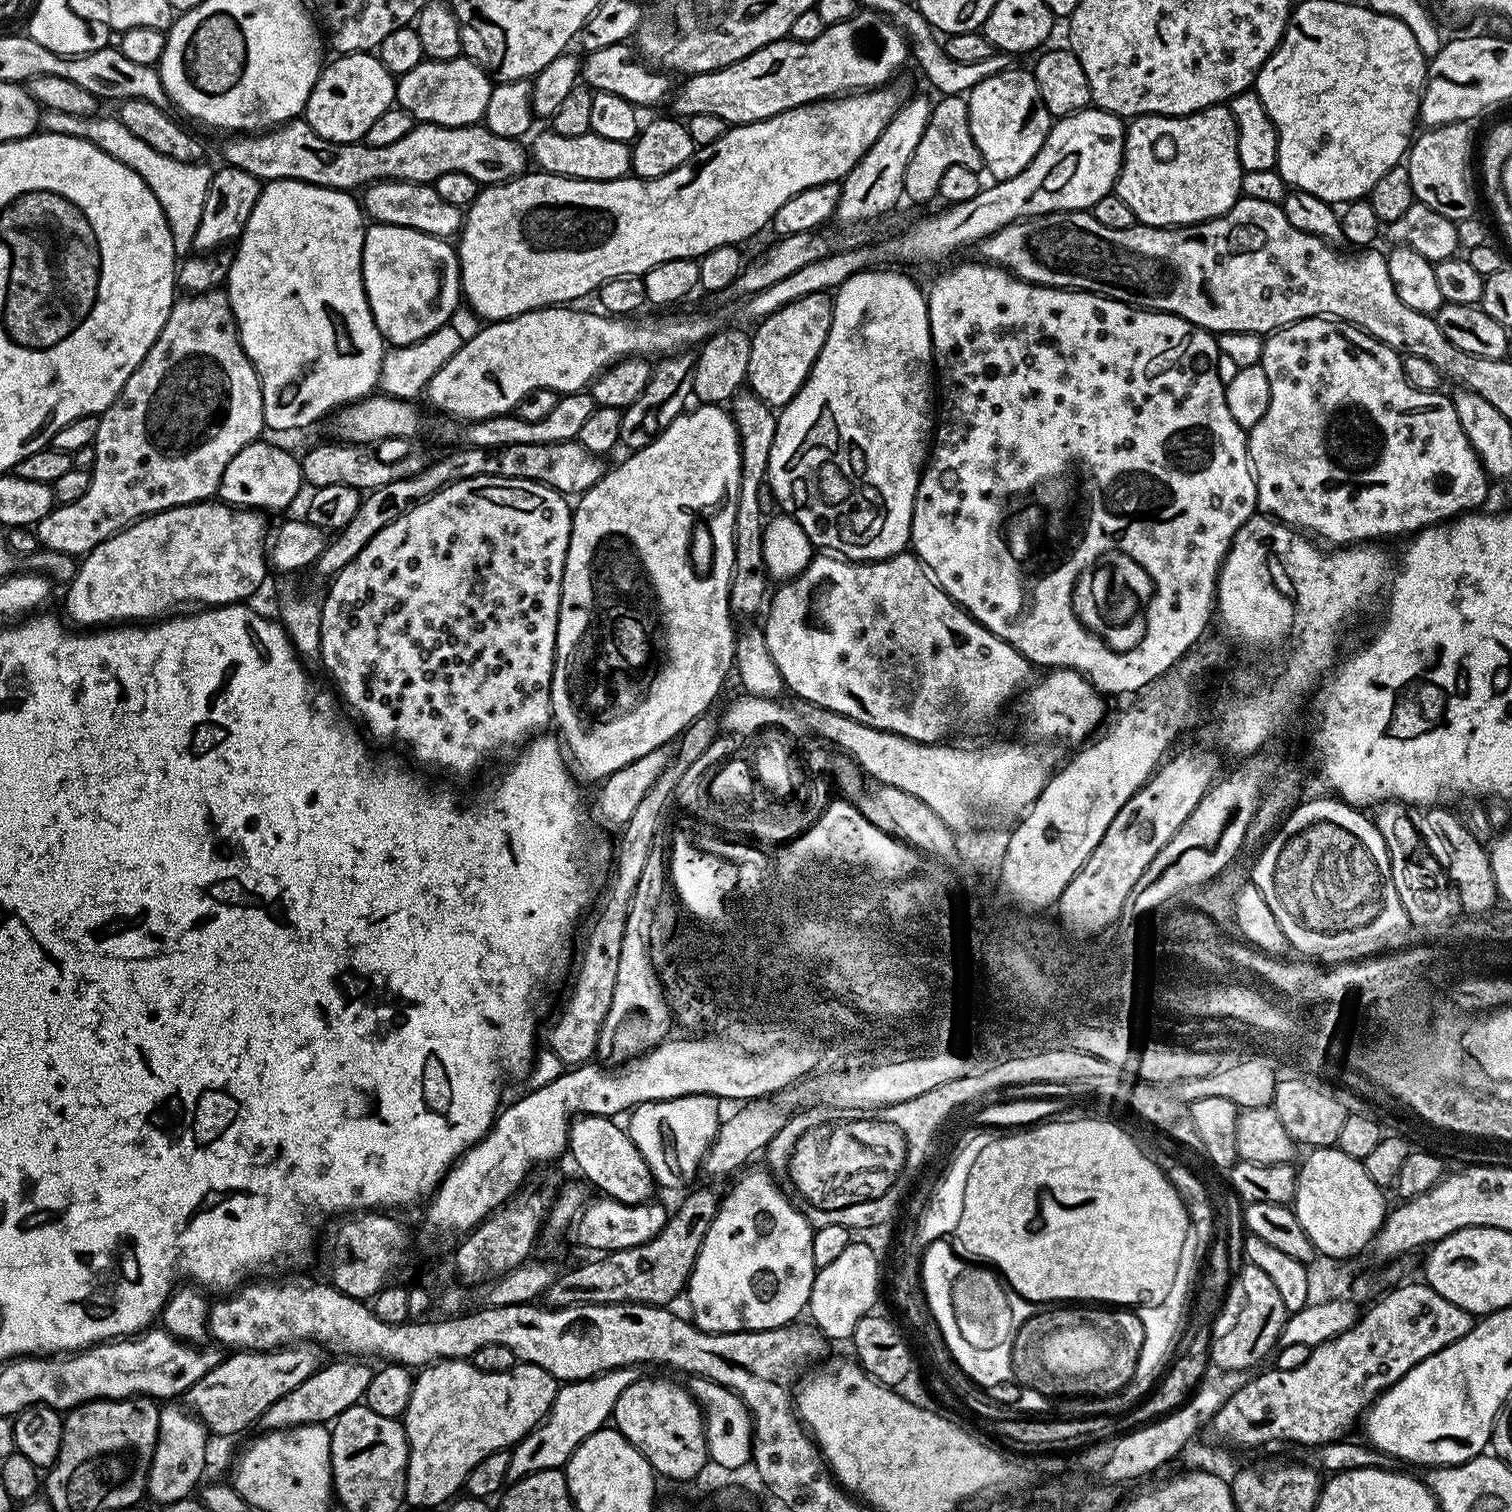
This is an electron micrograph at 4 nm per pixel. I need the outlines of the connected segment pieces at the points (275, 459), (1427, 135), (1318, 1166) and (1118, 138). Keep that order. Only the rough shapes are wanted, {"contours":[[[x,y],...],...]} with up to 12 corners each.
{"contours":[[[261,438],[222,470],[234,508],[280,512],[304,484],[300,461]],[[1430,128],[1406,153],[1417,201],[1476,216],[1472,132]],[[1338,1147],[1313,1148],[1294,1211],[1347,1261],[1384,1225],[1385,1189]],[[1089,106],[1053,123],[1014,178],[794,270],[747,297],[763,318],[879,260],[940,260],[1030,216],[1115,189],[1126,124]]]}

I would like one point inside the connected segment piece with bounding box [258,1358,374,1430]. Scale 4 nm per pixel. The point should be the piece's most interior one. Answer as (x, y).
(332, 1389)

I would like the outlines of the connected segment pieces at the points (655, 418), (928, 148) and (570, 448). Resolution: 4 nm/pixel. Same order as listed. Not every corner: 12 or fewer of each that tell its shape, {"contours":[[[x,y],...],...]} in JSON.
{"contours":[[[695,355],[653,367],[646,390],[623,409],[620,444],[654,442],[685,411]],[[940,96],[914,158],[904,195],[938,196],[950,166],[979,169],[967,99]],[[579,439],[499,449],[495,471],[568,498],[590,490],[605,457]]]}

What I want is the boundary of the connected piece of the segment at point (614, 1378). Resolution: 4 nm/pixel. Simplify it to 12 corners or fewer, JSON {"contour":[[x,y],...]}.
{"contour":[[636,1368],[561,1383],[511,1449],[508,1480],[563,1469],[612,1420]]}

